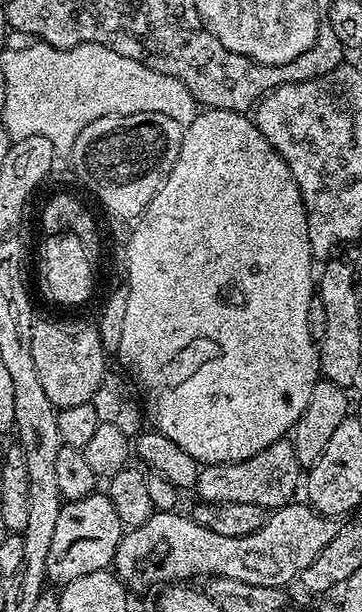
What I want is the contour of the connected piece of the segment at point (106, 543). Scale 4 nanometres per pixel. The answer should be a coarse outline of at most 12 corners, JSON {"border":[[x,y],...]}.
{"border":[[111,499],[65,501],[46,578],[109,569],[123,536]]}

